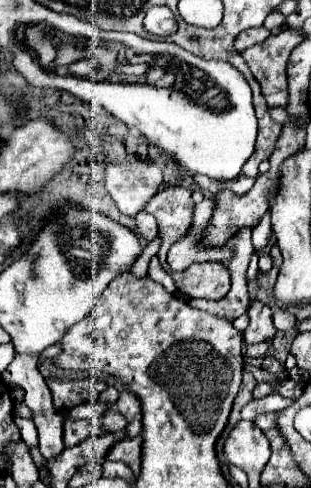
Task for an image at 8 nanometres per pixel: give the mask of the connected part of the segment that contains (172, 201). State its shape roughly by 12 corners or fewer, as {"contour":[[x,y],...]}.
{"contour":[[186,186],[160,190],[144,208],[162,236],[166,252],[188,232],[192,198]]}

